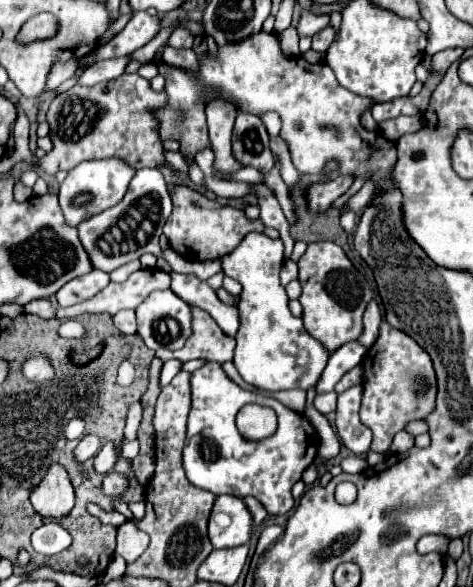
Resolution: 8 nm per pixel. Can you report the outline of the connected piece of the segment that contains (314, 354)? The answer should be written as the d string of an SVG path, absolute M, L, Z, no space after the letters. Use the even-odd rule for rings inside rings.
M247 234L243 238L243 242L227 256L221 258L221 268L225 276L231 276L233 280L237 280L243 286L243 292L239 296L239 330L237 330L237 346L235 346L235 358L233 364L239 370L241 378L259 388L259 390L267 390L267 392L275 392L275 390L289 390L289 388L303 388L309 390L317 384L321 372L327 366L329 360L329 350L317 342L313 336L309 336L309 332L305 332L301 318L295 318L289 308L287 308L287 294L285 288L279 282L279 270L283 266L283 240L281 238L267 238L265 234Z

